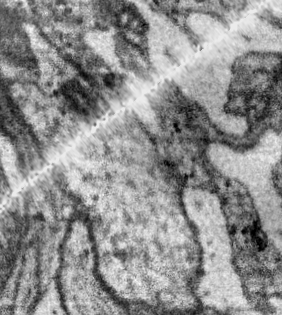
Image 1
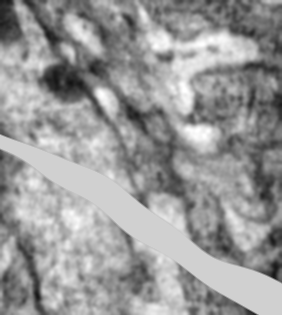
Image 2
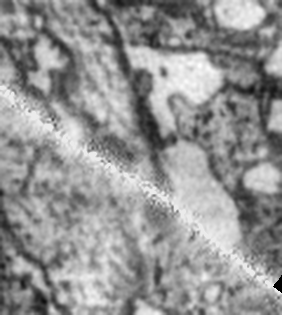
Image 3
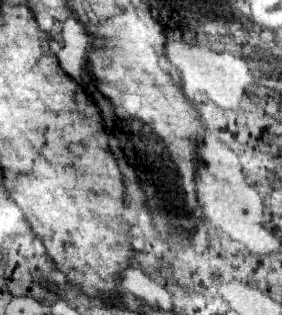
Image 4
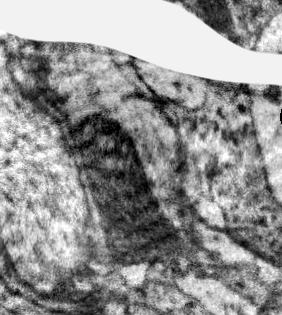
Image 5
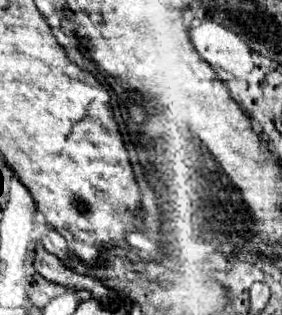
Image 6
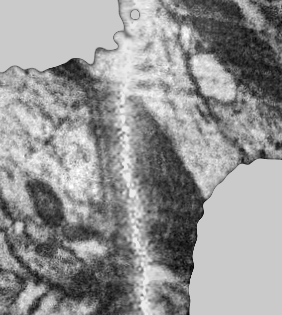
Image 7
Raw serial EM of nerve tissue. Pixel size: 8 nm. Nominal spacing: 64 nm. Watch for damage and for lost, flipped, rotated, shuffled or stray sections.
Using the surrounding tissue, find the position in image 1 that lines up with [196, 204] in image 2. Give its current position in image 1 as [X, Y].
[230, 199]

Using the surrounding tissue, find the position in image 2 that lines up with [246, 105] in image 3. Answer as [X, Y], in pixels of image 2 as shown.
[266, 89]

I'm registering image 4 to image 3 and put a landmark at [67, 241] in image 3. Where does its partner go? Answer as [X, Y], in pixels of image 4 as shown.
[75, 213]

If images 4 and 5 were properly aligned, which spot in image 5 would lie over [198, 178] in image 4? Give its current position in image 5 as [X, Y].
[163, 190]

